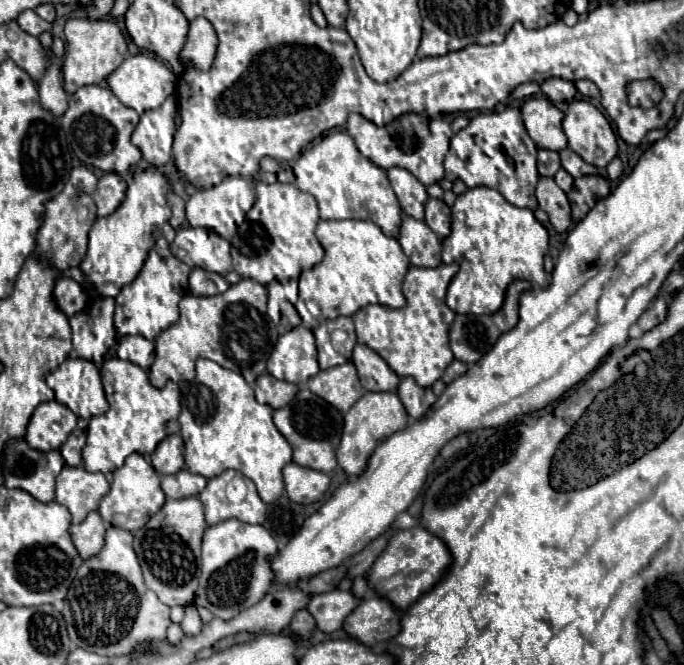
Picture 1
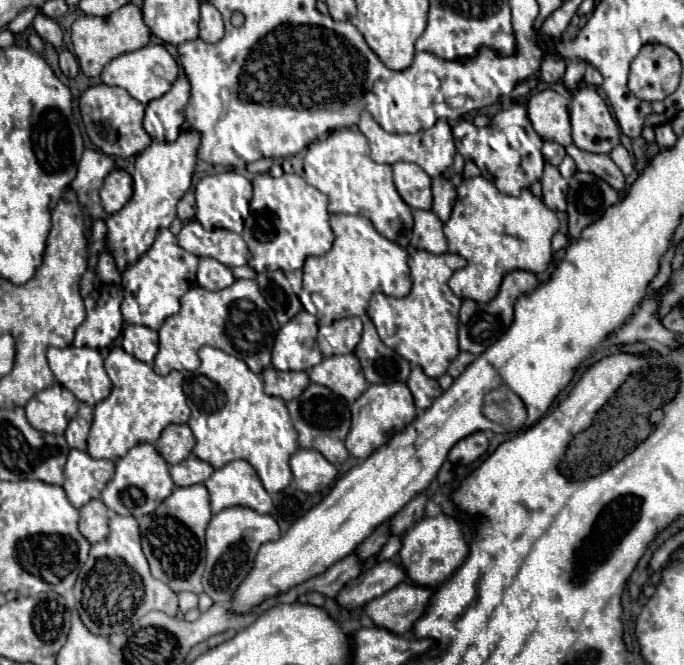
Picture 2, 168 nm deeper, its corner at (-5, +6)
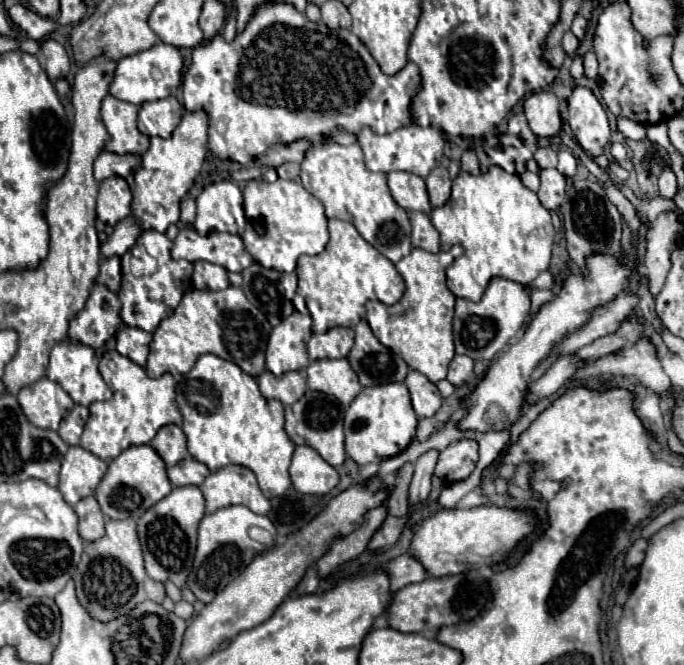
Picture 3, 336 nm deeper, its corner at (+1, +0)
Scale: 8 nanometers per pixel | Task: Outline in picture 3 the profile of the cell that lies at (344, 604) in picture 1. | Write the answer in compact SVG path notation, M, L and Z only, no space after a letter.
M406 553L406 555L400 555L400 557L392 559L386 565L386 569L390 573L390 581L392 581L392 591L394 593L400 587L408 585L408 583L420 583L420 581L428 579L426 569L422 567L422 563L412 553Z

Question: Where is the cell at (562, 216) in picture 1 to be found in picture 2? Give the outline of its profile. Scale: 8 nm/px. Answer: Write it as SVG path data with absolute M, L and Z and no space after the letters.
M544 165L544 175L540 179L542 183L542 195L544 205L552 211L566 211L566 193L568 193L568 181L560 175L558 167Z

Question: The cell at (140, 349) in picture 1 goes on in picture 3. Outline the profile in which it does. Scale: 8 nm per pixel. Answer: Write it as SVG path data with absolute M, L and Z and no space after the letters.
M124 327L118 331L116 335L118 339L118 353L132 359L134 363L138 363L140 367L146 365L146 357L148 357L148 345L152 341L152 333L142 331L138 327Z

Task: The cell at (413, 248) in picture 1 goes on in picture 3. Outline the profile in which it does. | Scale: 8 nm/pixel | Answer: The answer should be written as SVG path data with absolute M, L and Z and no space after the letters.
M412 211L410 213L410 223L412 223L412 245L420 247L430 253L440 251L440 235L434 229L430 217L426 213Z

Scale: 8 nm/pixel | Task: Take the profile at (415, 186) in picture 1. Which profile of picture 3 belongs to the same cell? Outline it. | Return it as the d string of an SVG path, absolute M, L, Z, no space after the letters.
M392 171L388 173L388 187L392 191L394 201L406 209L406 211L422 211L430 213L432 205L428 201L426 183L422 177L404 173L404 171Z

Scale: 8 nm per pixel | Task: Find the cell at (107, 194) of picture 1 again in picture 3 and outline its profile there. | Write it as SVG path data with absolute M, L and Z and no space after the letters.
M110 177L100 183L96 213L108 225L116 225L132 213L132 193L122 177Z

